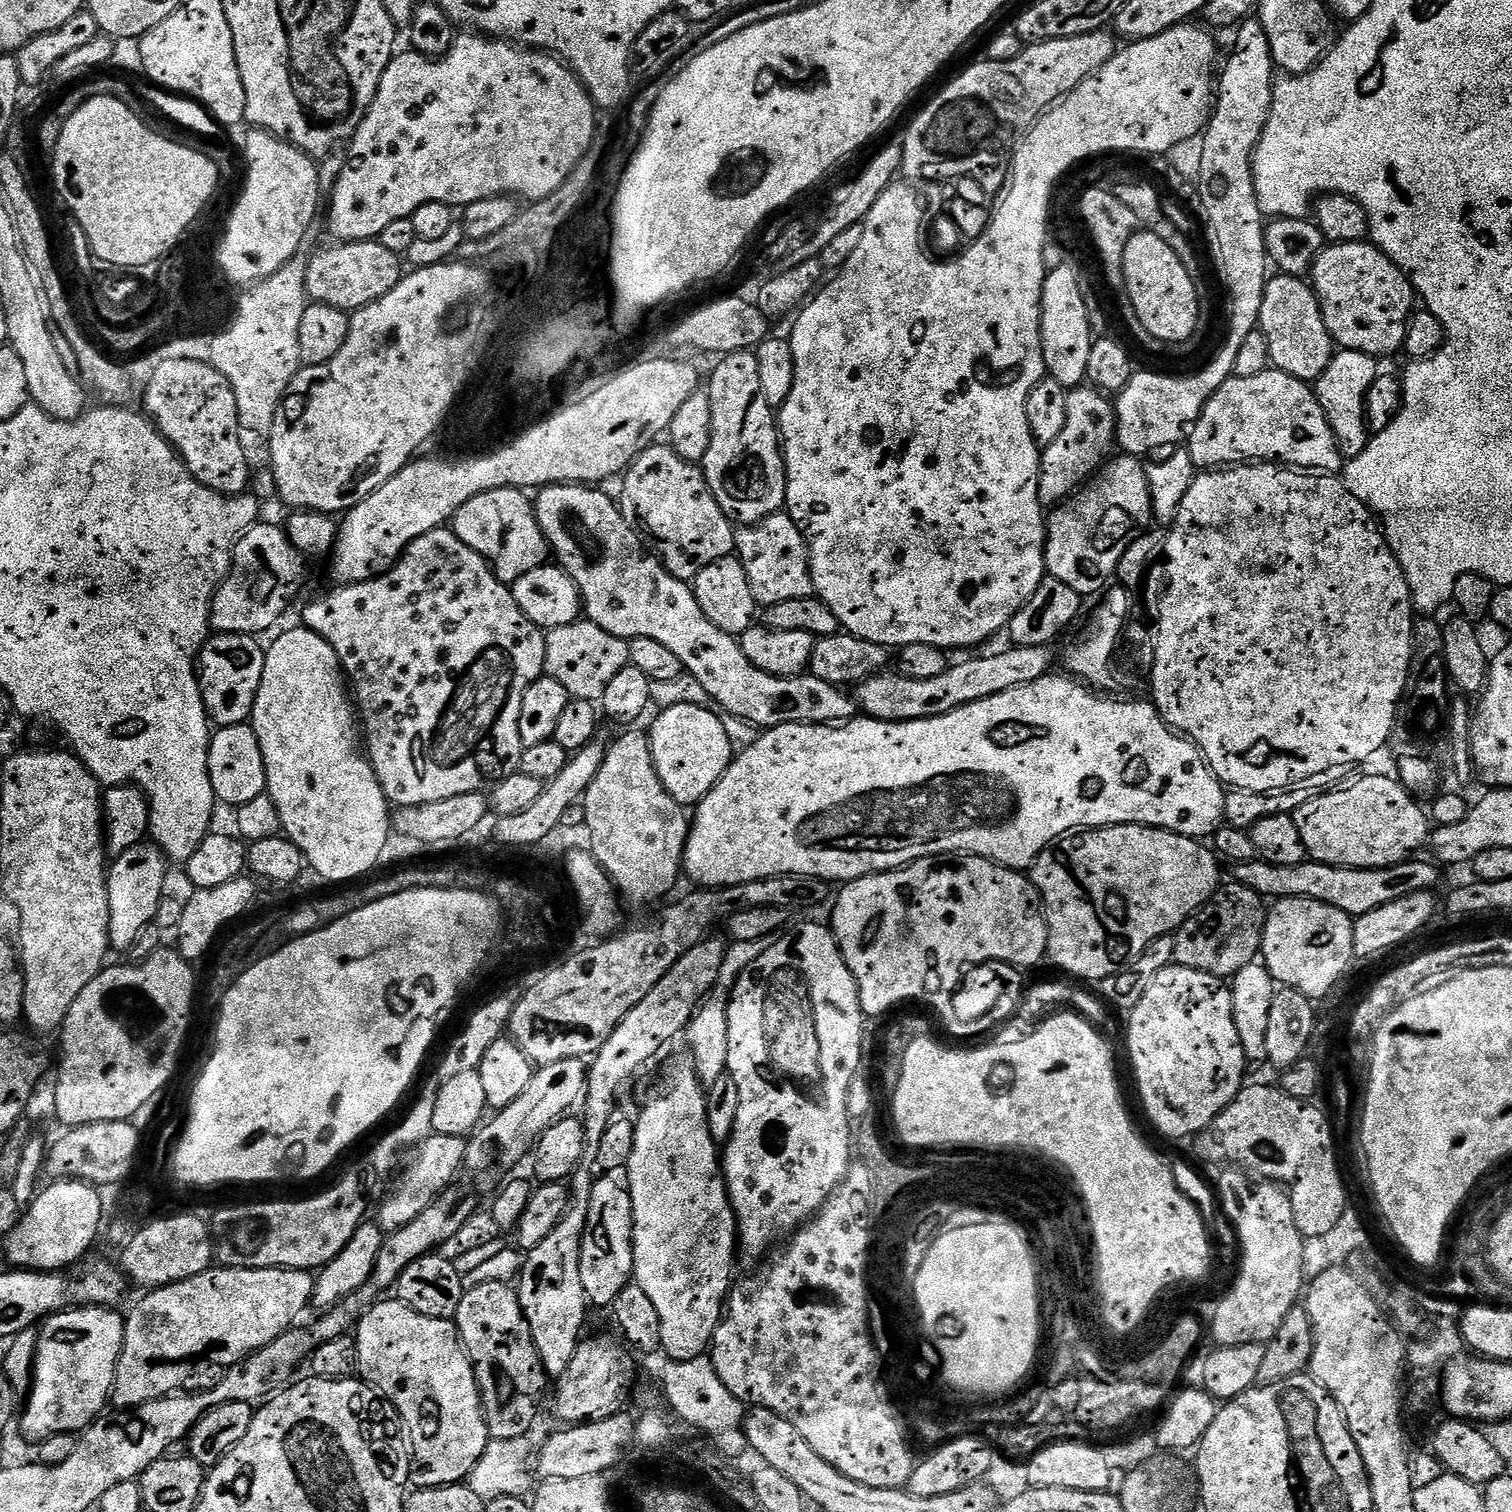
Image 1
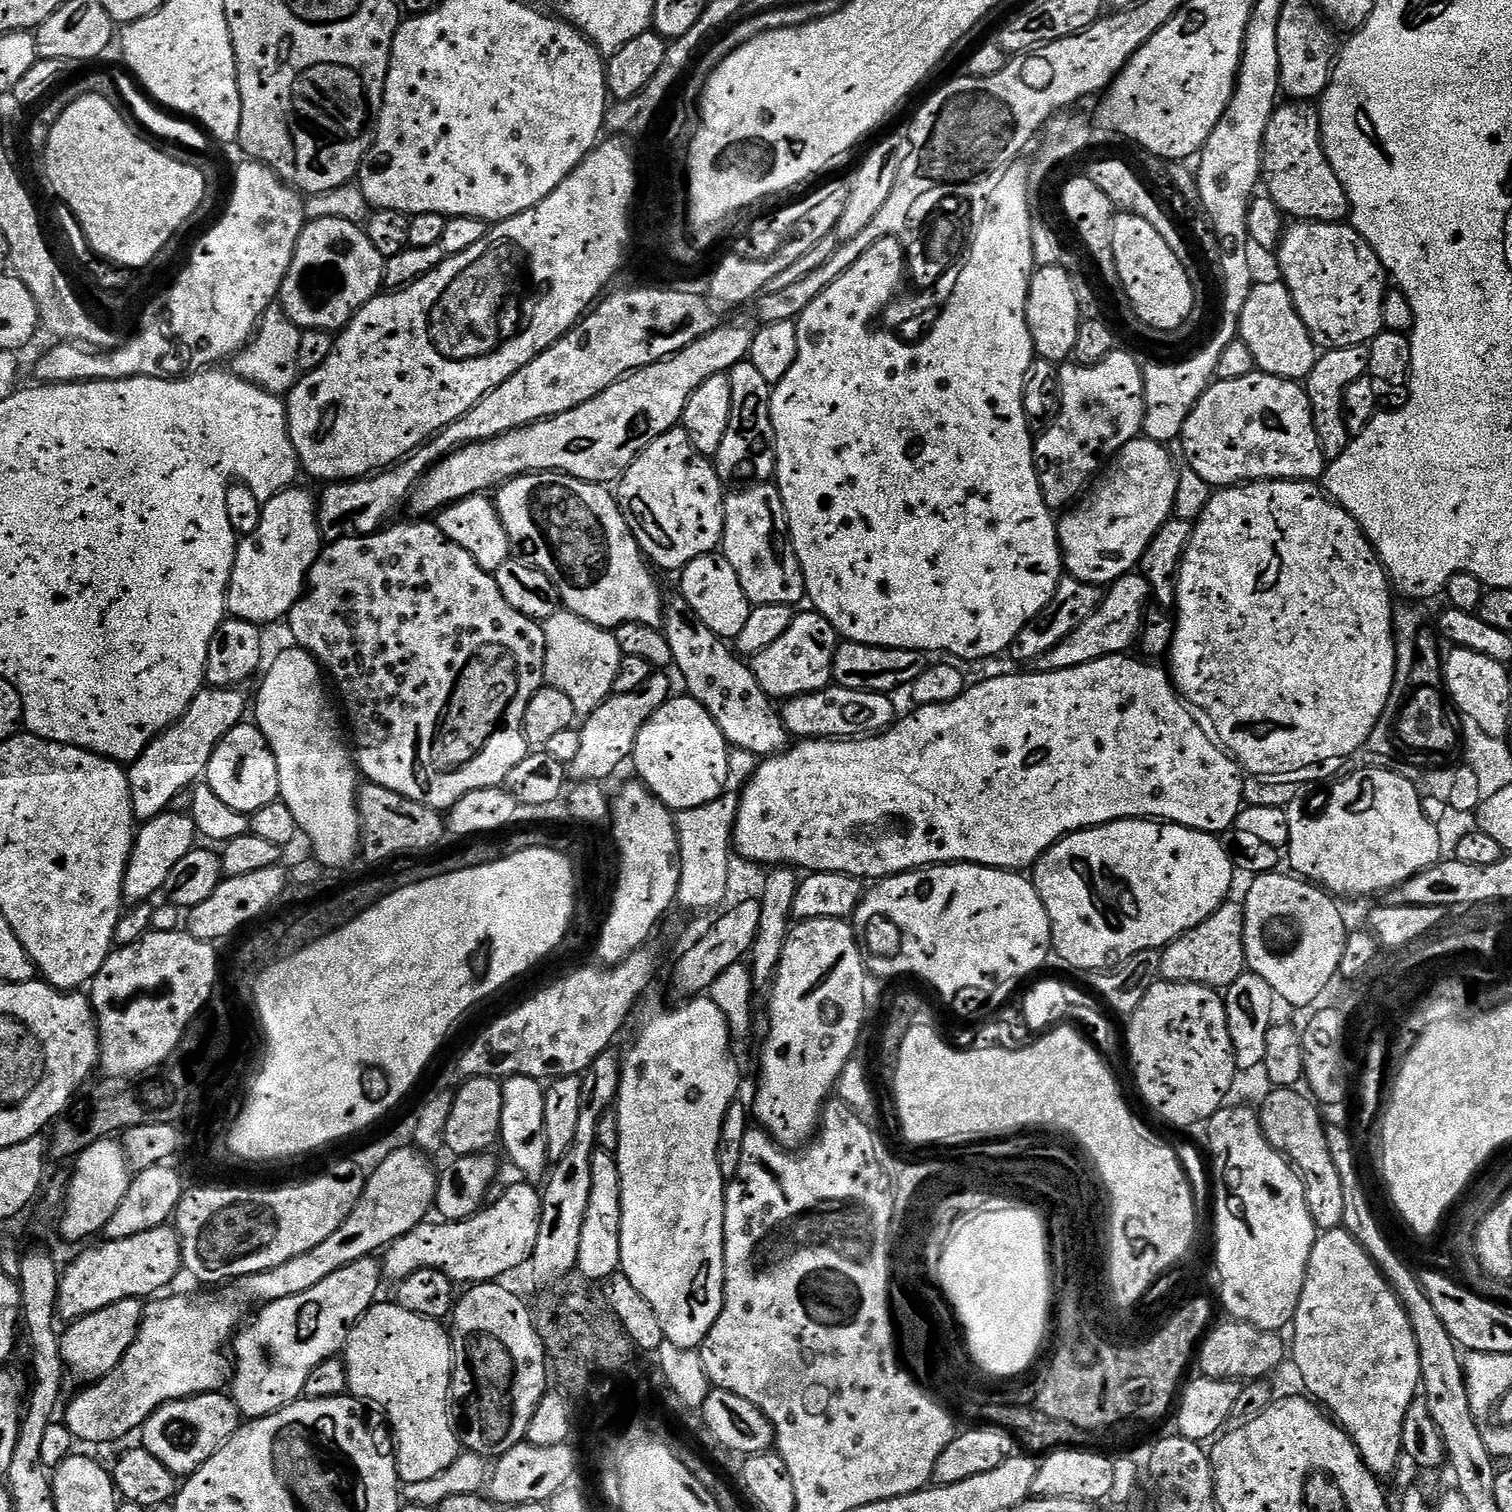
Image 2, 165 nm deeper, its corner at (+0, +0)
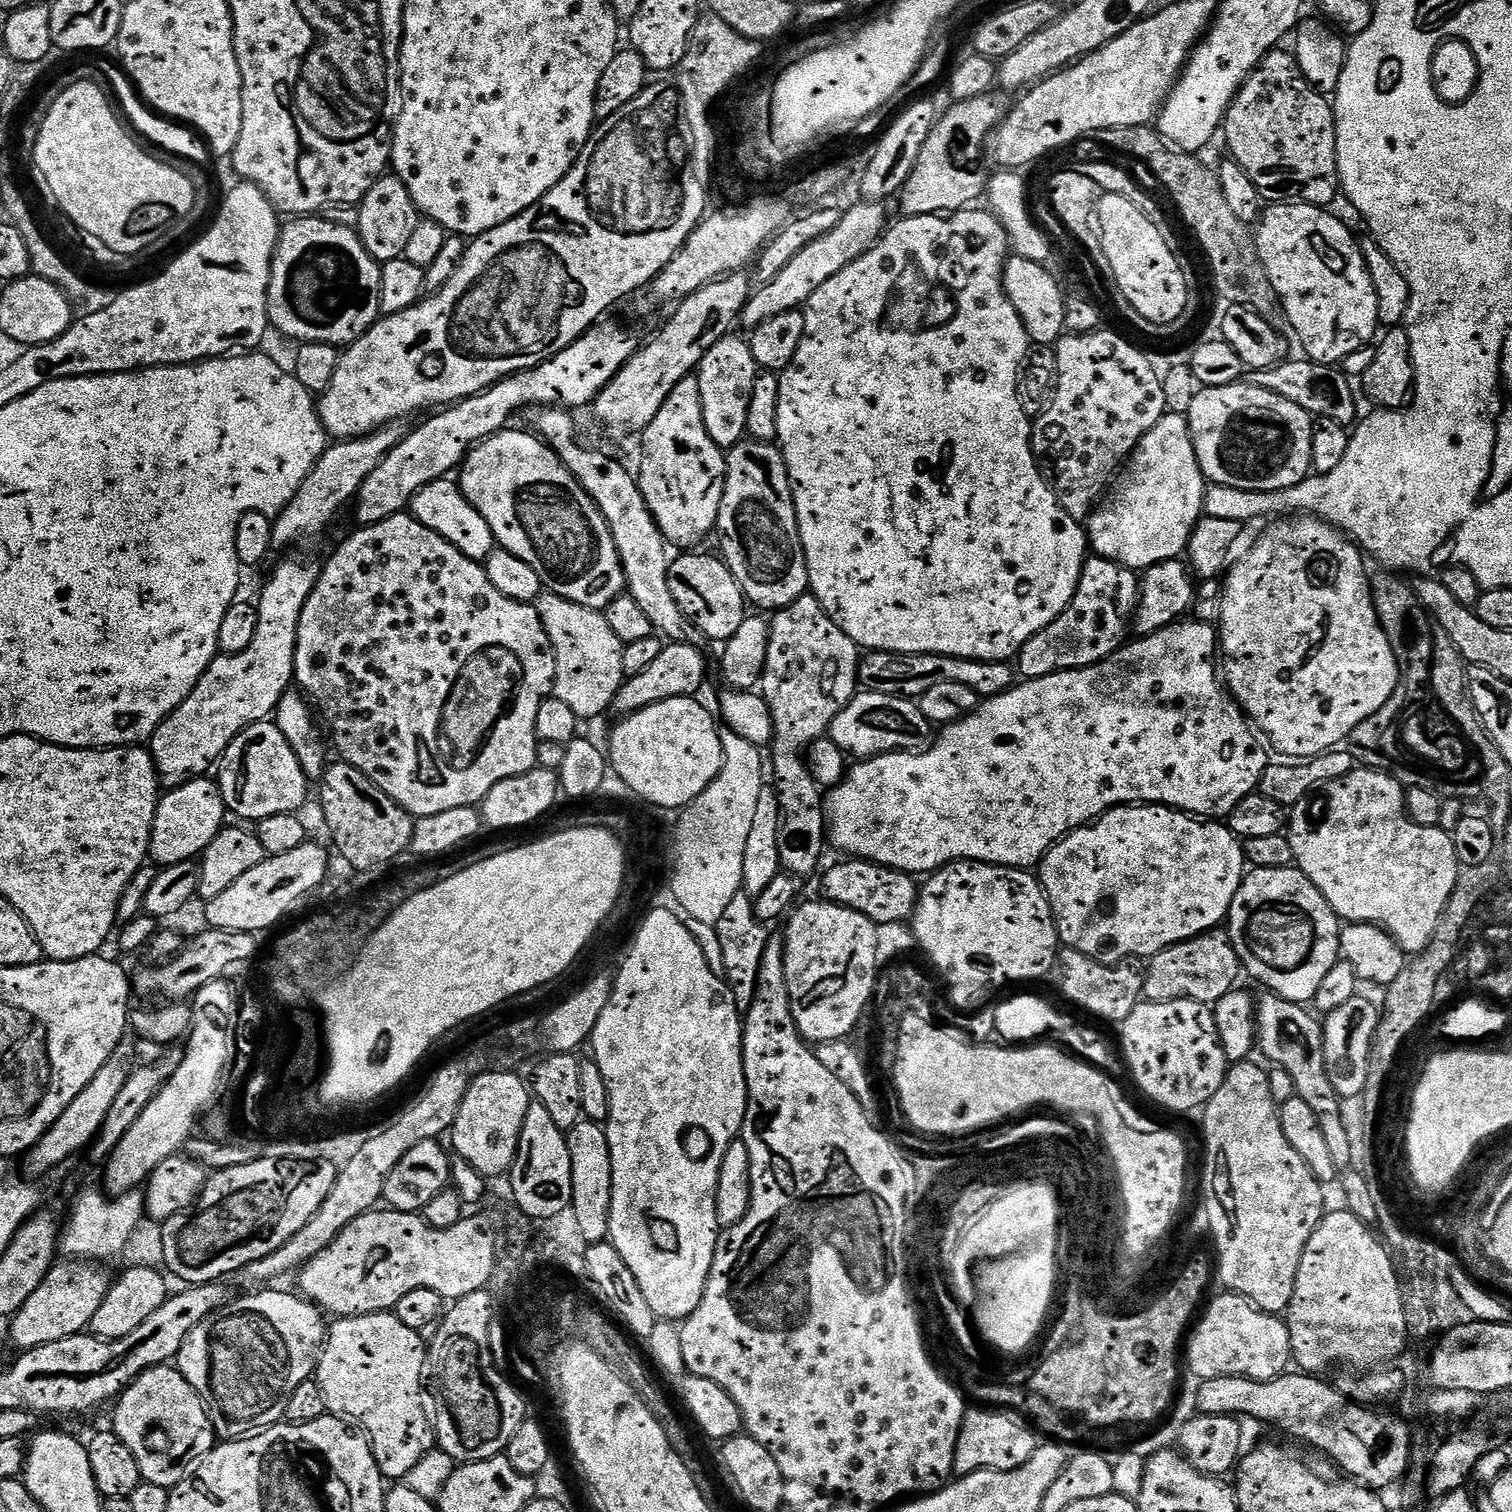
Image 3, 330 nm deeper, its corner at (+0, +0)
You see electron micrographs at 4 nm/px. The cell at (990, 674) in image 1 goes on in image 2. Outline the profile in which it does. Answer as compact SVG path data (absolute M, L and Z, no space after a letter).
M1129 574L1113 584L1103 593L1098 610L1074 630L1054 650L1039 656L1034 661L1035 671L1057 672L1058 670L1070 670L1074 666L1086 666L1086 662L1094 662L1098 658L1107 656L1119 656L1127 653L1132 643L1134 645L1141 639L1142 629L1145 627L1144 611L1148 608L1148 599L1152 596L1152 588L1149 577L1141 574Z

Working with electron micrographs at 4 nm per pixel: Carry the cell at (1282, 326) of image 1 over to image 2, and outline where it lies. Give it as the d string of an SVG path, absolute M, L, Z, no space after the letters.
M1260 282L1255 285L1246 306L1242 308L1239 339L1244 340L1246 346L1250 346L1257 369L1271 376L1304 382L1316 365L1317 341L1302 322L1292 301L1290 290L1282 282L1276 284Z

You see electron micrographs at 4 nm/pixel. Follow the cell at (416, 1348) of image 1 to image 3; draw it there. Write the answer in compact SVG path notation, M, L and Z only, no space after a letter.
M391 1311L375 1312L369 1316L345 1316L335 1323L328 1329L314 1373L326 1398L328 1412L349 1421L357 1420L365 1428L363 1431L366 1439L372 1445L372 1453L385 1481L403 1481L410 1470L414 1470L414 1466L418 1466L418 1462L422 1462L424 1455L434 1447L434 1424L430 1419L430 1412L428 1416L424 1409L425 1337L410 1330L410 1326L402 1326L400 1319Z

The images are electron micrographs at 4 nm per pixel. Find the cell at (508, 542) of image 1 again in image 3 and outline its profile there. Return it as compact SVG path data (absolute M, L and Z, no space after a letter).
M455 479L435 480L430 482L430 486L418 490L411 502L410 512L418 522L422 522L422 526L434 530L439 536L446 538L446 542L462 550L466 558L477 562L487 561L489 554L497 547L494 534L490 530L490 522L486 522L486 518L478 514L478 510L465 498Z

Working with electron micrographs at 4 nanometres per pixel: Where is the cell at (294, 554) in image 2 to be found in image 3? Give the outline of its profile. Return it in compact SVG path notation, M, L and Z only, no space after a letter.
M393 422L384 425L376 432L371 432L368 436L361 436L358 440L341 440L333 443L324 449L324 457L314 466L314 470L302 482L298 494L275 517L272 526L272 542L277 549L288 548L291 544L296 544L299 540L312 540L315 536L320 536L328 528L328 523L340 512L340 507L344 503L355 501L357 492L360 491L362 482L402 442L406 435L405 425L400 422Z

